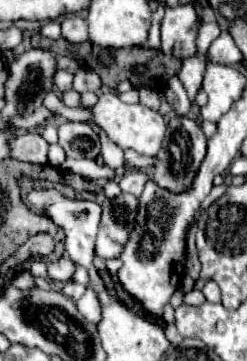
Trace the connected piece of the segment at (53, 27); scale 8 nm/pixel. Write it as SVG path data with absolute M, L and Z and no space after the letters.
M54 19L54 21L46 21L40 29L40 33L48 39L60 39L60 19Z

